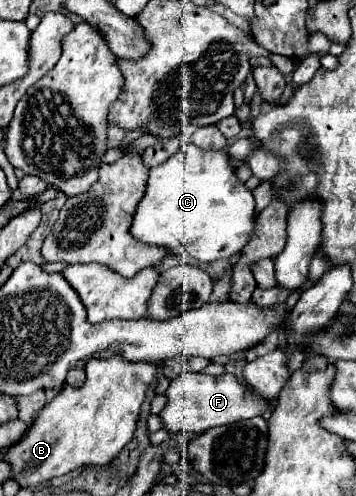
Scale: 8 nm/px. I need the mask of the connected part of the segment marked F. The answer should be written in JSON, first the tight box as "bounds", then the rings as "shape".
{"bounds":[160,373,270,433],"shape":[[[182,373],[178,375],[170,387],[166,389],[166,405],[160,411],[162,429],[170,433],[202,433],[210,427],[236,423],[240,419],[252,419],[256,415],[262,415],[270,405],[264,403],[250,387],[244,387],[244,383],[236,381],[234,375],[218,375],[210,377],[204,373]]]}

